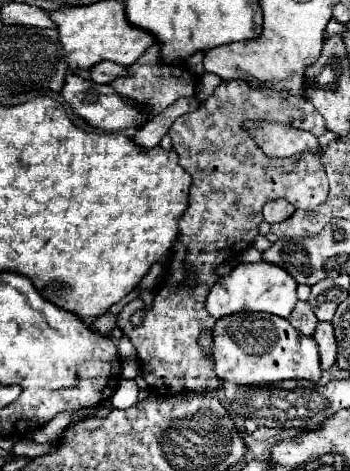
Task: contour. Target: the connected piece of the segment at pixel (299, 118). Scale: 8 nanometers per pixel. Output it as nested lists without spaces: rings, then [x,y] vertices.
[[[229,80],[221,82],[215,92],[195,110],[185,116],[181,116],[169,130],[169,136],[173,140],[173,150],[179,154],[179,164],[191,174],[191,202],[187,212],[179,220],[179,236],[173,244],[173,254],[167,264],[167,272],[163,278],[163,284],[155,292],[153,306],[147,312],[141,326],[131,326],[129,316],[143,306],[141,298],[131,300],[121,314],[117,316],[117,328],[121,328],[131,344],[139,352],[141,370],[147,380],[147,386],[153,394],[161,396],[175,396],[175,394],[187,394],[187,392],[217,392],[223,384],[221,378],[217,378],[213,370],[213,358],[207,356],[199,344],[201,332],[211,332],[215,326],[215,320],[205,312],[205,296],[209,288],[217,282],[219,274],[217,268],[233,258],[243,254],[247,248],[251,248],[253,240],[257,238],[257,226],[261,224],[261,208],[275,198],[287,198],[295,208],[301,210],[315,210],[327,200],[329,184],[323,170],[321,160],[317,154],[299,154],[297,158],[269,158],[249,136],[249,130],[245,128],[247,120],[267,120],[267,122],[283,122],[291,124],[299,130],[309,130],[313,136],[323,136],[327,132],[323,116],[315,110],[315,106],[305,100],[303,96],[289,94],[285,90],[273,90],[267,86],[251,86],[245,80]]]

